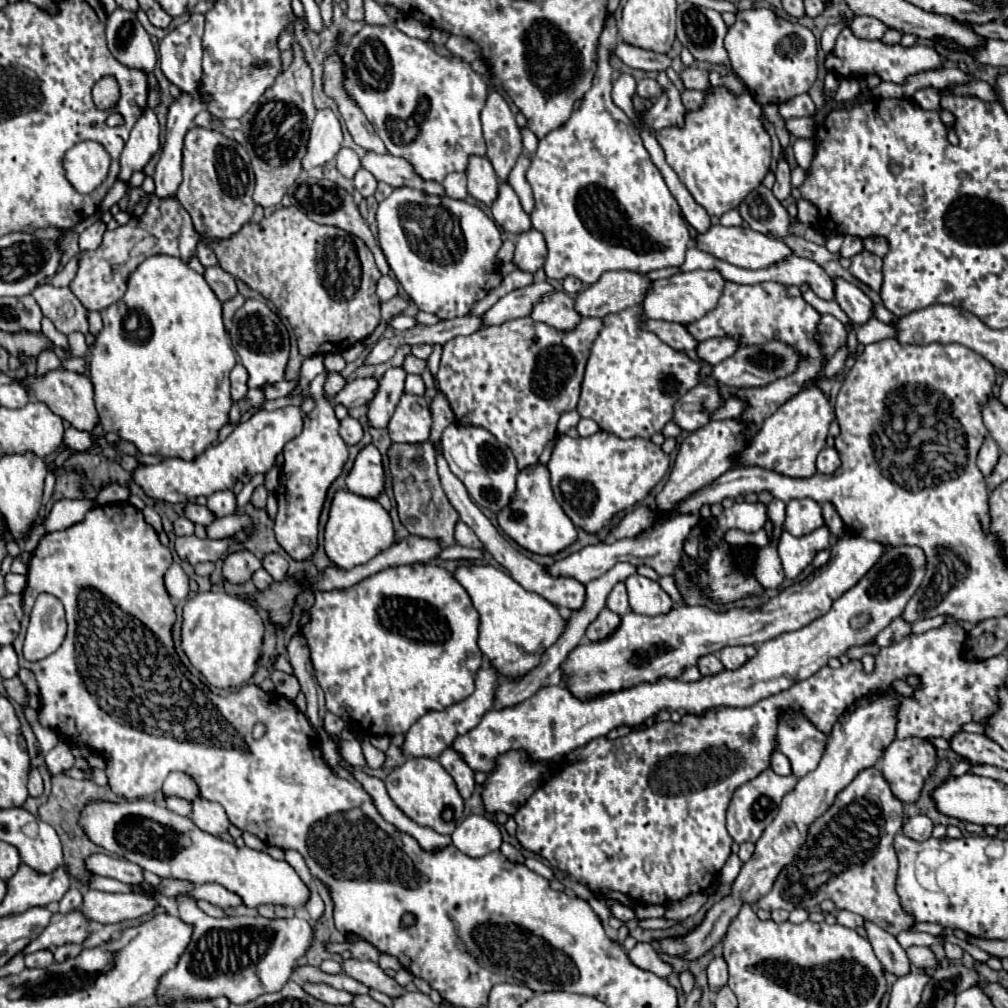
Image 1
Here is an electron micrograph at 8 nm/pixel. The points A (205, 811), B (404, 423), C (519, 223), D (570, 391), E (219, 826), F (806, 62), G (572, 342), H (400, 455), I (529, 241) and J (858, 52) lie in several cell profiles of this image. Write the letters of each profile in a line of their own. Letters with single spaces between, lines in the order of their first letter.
A E
B
C
D G
F
H
I
J

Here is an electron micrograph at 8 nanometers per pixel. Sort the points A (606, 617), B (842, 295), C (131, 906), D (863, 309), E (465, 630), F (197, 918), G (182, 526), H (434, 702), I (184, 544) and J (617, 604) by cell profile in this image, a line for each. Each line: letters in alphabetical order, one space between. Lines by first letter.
A
B D
C
E H
F
G
I
J

